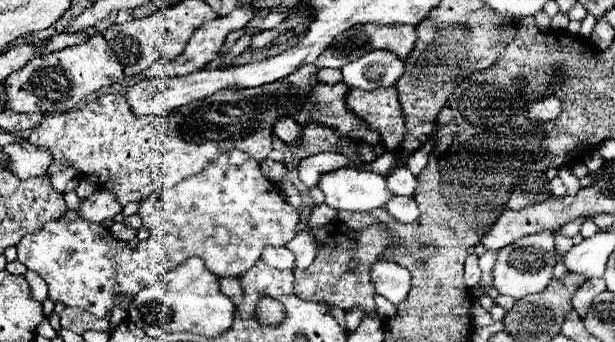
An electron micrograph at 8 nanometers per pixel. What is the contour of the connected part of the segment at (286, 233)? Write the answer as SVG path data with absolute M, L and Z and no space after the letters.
M241 150L223 152L215 160L215 164L209 164L205 172L189 176L173 188L153 192L139 202L137 216L149 230L149 238L139 242L133 252L127 252L127 242L113 238L113 234L101 224L93 224L87 220L65 222L61 218L43 224L43 230L35 234L27 234L17 244L17 260L47 282L47 298L51 302L63 302L65 306L75 306L95 314L97 318L103 318L105 312L115 304L113 296L127 296L129 308L131 298L135 296L135 292L139 292L139 288L153 284L163 272L169 272L191 256L199 256L205 262L207 270L219 278L237 278L259 260L263 248L281 246L279 242L289 242L295 236L295 228L299 224L299 210L289 206L281 192L261 174L259 162L249 154L243 154Z

